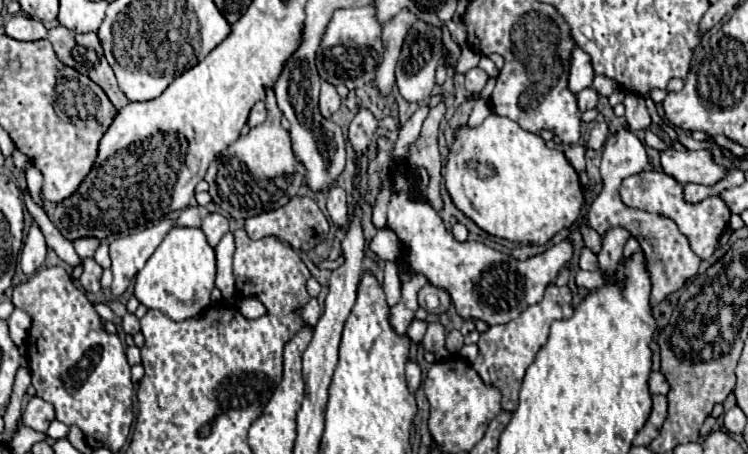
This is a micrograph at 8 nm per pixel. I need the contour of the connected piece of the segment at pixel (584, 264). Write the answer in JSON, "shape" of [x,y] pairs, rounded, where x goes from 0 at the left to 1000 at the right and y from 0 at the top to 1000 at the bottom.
{"shape":[[[779,544],[779,548],[777,548],[777,562],[774,562],[774,588],[777,588],[777,593],[785,593],[785,597],[801,597],[798,562],[795,562],[787,544]]]}

